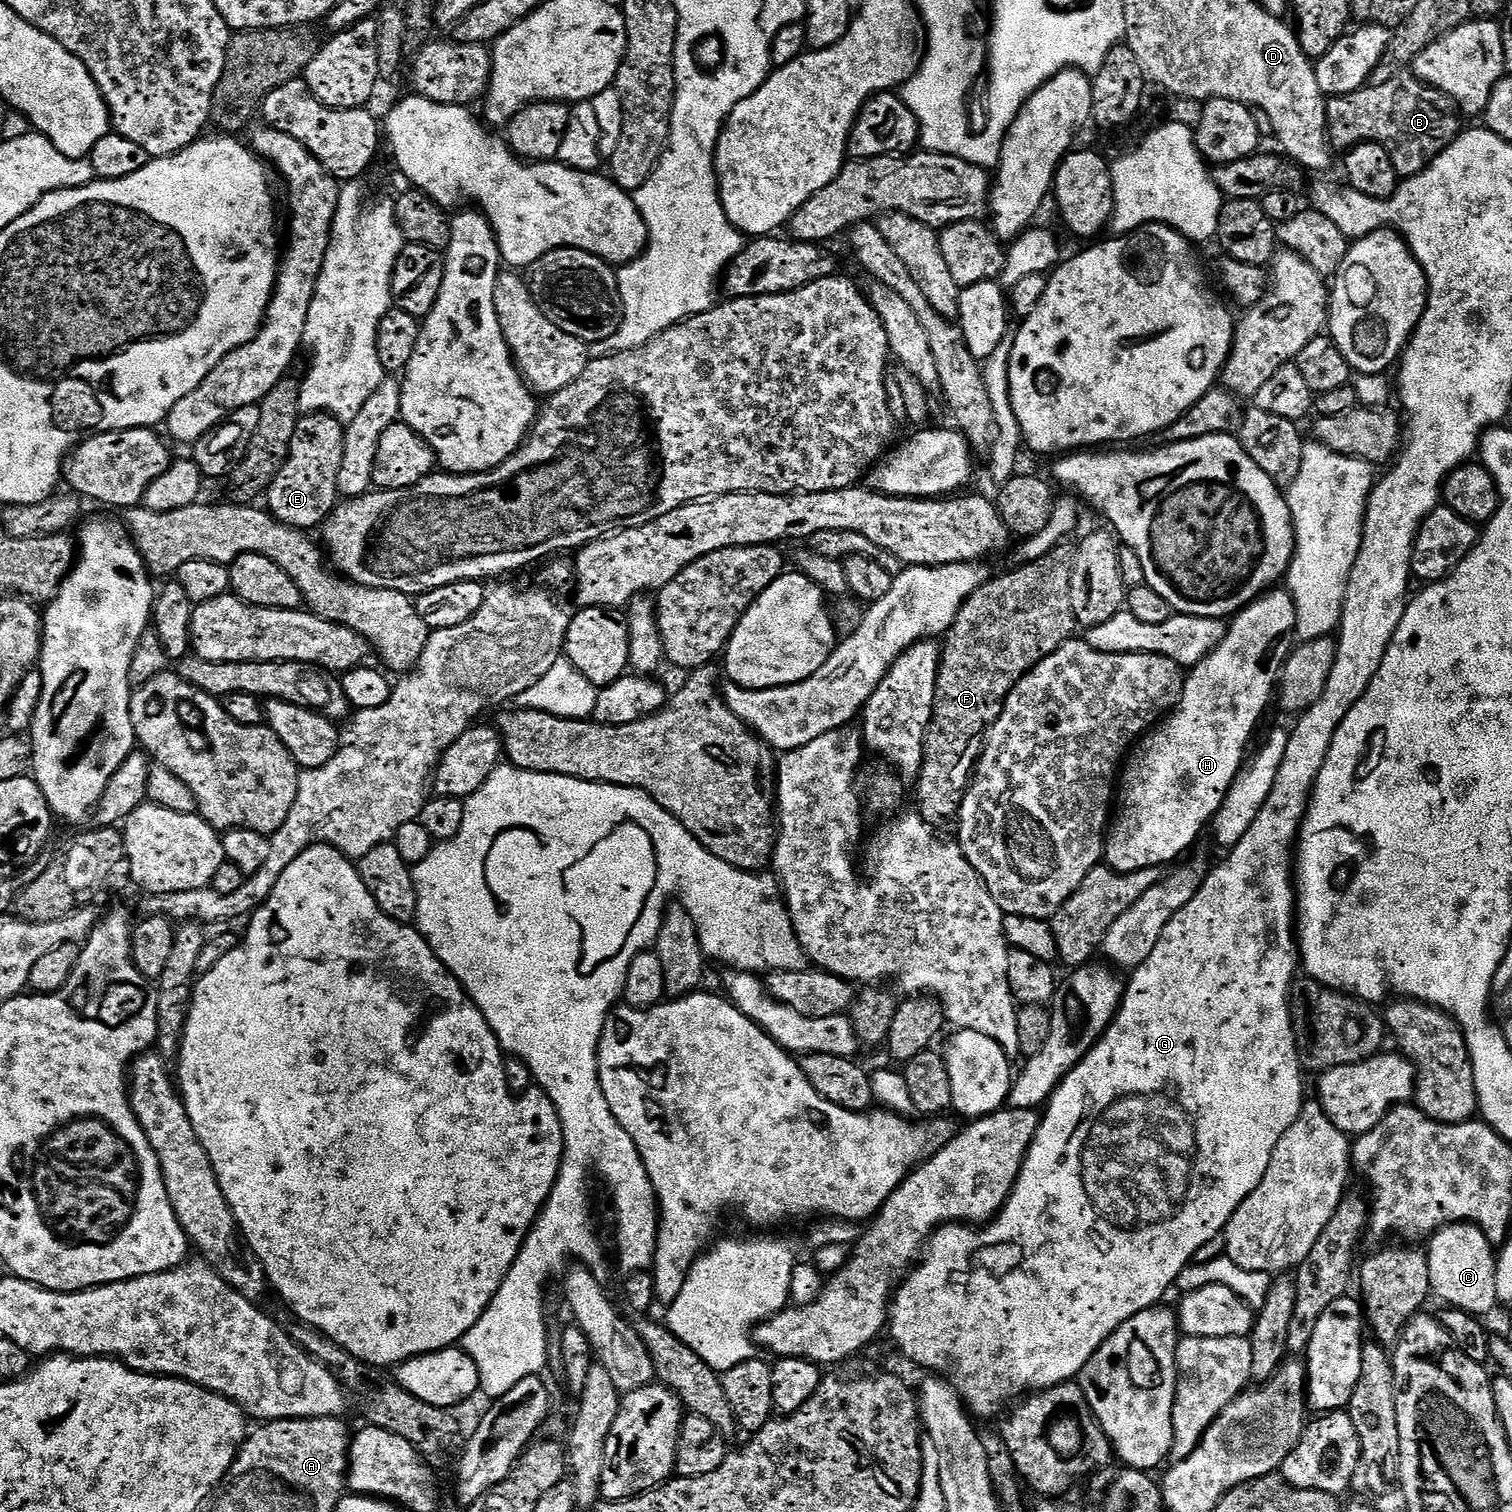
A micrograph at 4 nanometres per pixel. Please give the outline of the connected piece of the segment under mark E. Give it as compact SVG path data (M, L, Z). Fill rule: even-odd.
M309 413L301 417L291 439L287 462L266 493L267 507L275 519L303 530L323 525L340 498L337 480L344 456L344 434L343 421L331 413Z

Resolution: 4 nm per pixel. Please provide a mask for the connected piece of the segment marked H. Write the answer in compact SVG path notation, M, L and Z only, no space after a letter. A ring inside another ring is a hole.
M1273 587L1231 617L1222 642L1202 662L1192 665L1176 707L1131 749L1123 765L1118 780L1118 811L1104 846L1107 867L1115 872L1133 872L1171 865L1199 838L1200 831L1211 825L1242 771L1244 751L1252 740L1256 723L1263 718L1268 703L1273 703L1282 661L1293 647L1295 630L1296 607L1291 592Z

